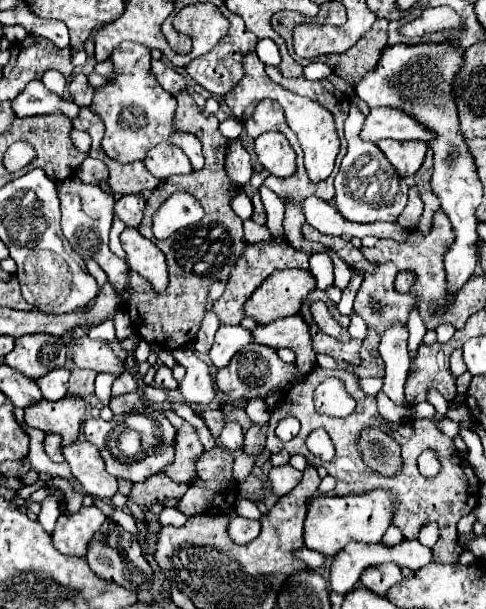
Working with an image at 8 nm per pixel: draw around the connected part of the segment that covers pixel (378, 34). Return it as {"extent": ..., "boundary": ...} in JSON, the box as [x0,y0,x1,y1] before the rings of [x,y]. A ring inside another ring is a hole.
{"extent":[318,18,388,84],"boundary":[[[378,18],[372,28],[348,52],[344,52],[344,54],[332,54],[332,56],[322,56],[318,60],[322,60],[324,64],[328,64],[334,70],[334,74],[338,74],[346,82],[358,84],[366,72],[372,72],[376,68],[376,64],[380,60],[380,54],[382,54],[382,50],[386,46],[386,40],[388,40],[388,20],[380,20]]]}

